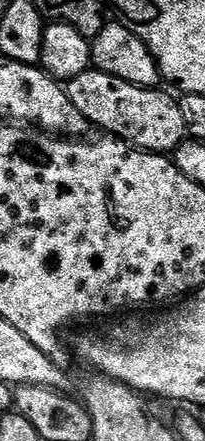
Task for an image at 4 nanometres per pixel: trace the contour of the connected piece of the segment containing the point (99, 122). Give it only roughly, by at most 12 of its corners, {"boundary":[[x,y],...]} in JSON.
{"boundary":[[94,68],[65,89],[92,127],[167,156],[178,101]]}

